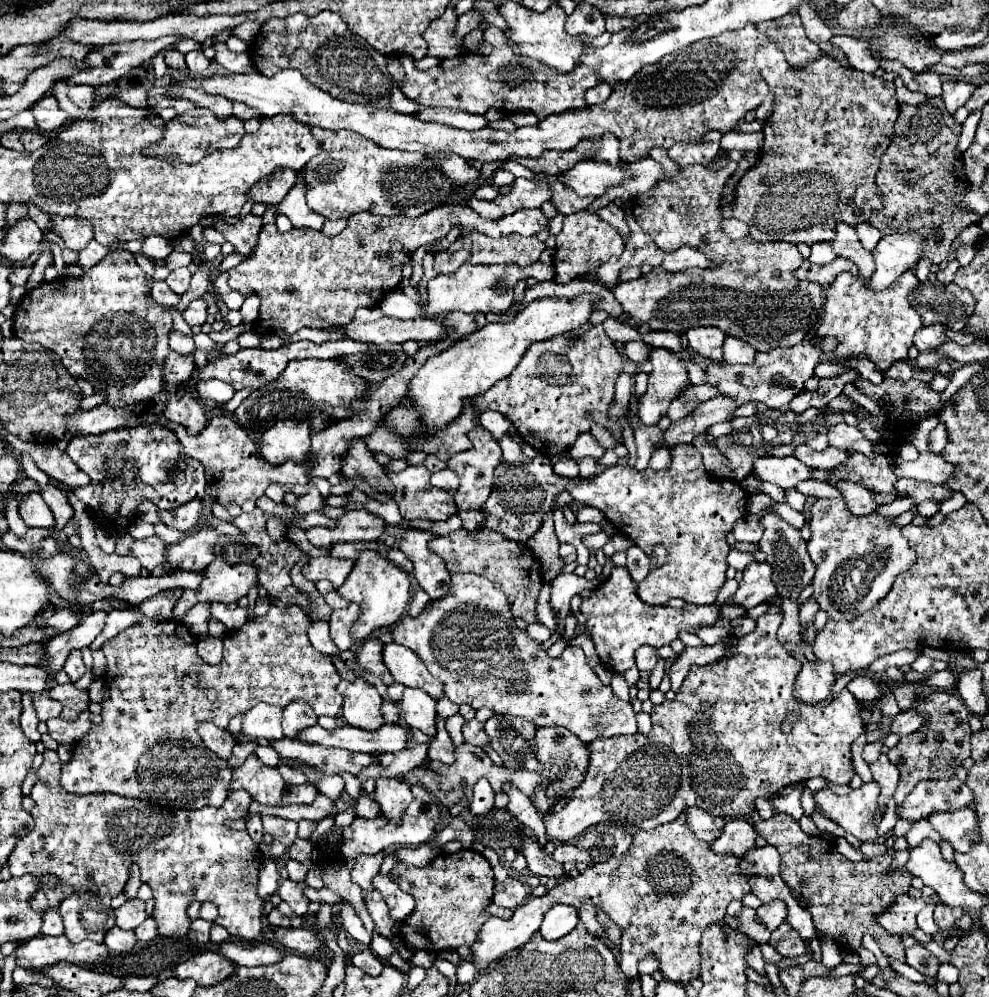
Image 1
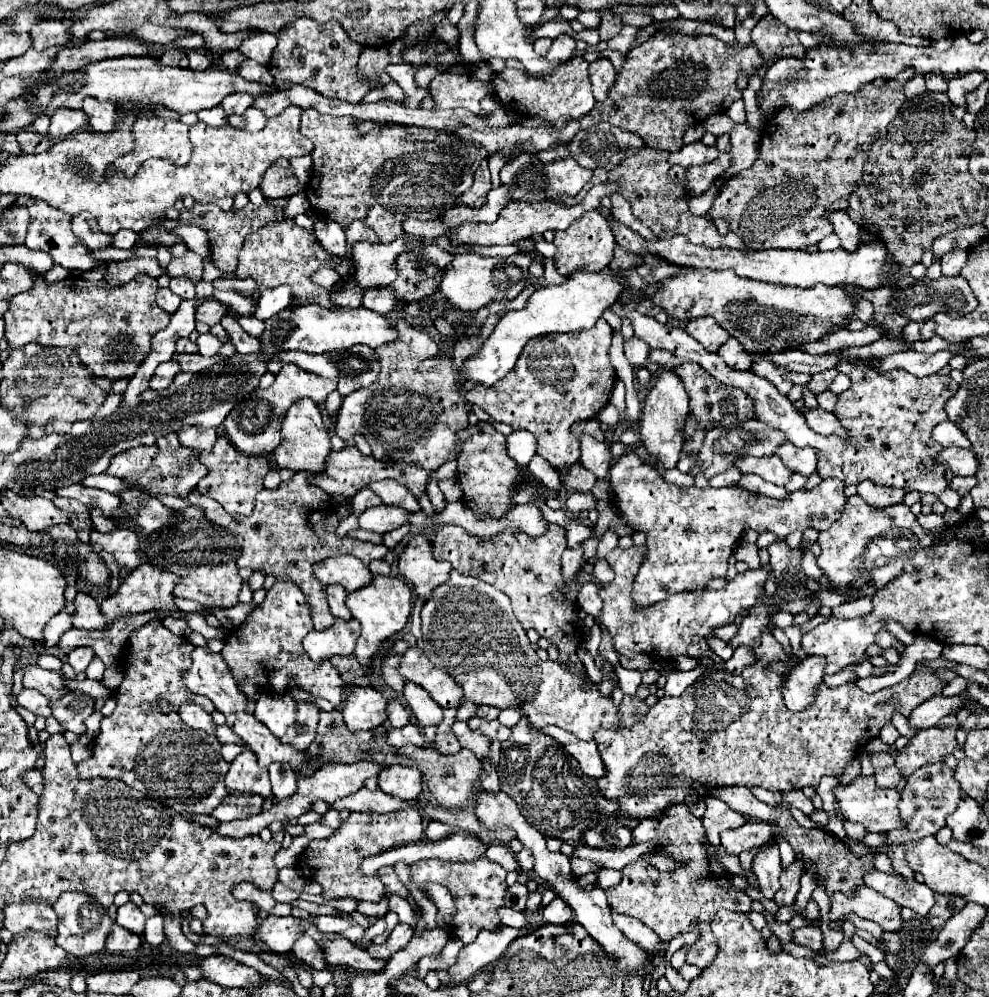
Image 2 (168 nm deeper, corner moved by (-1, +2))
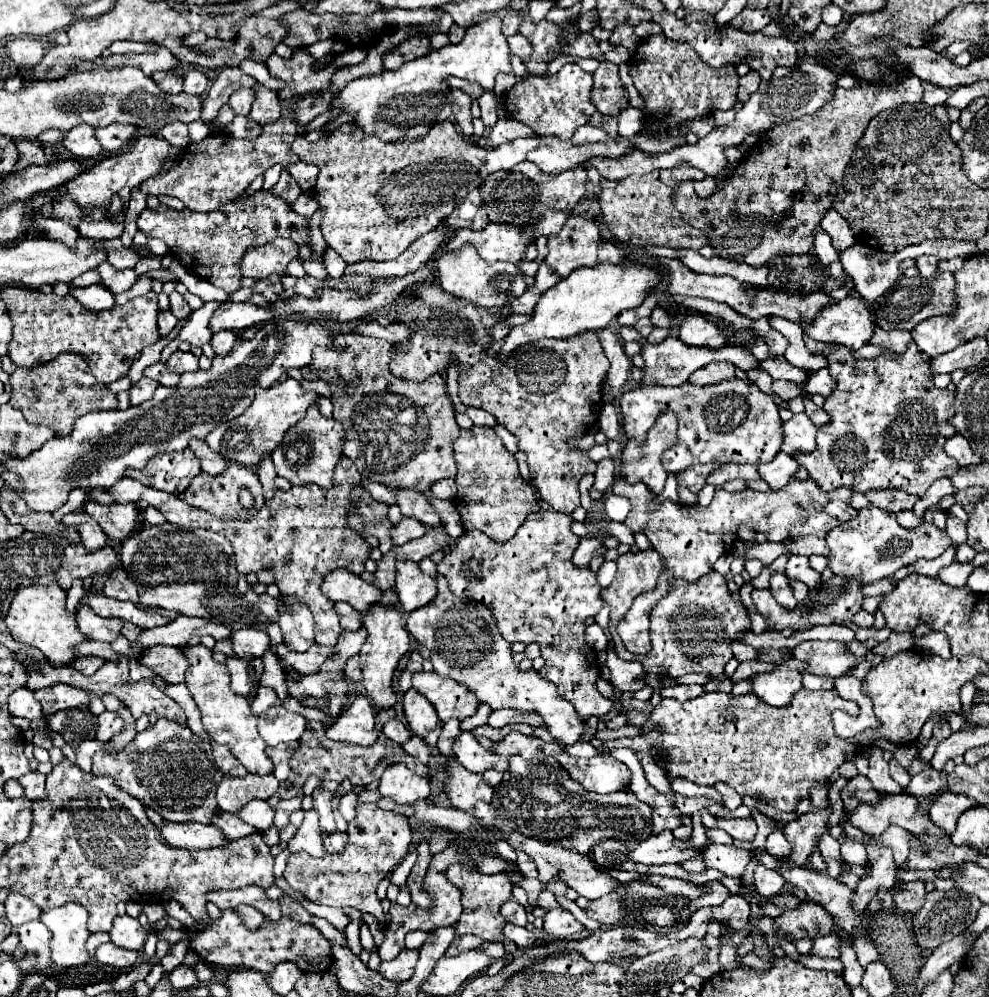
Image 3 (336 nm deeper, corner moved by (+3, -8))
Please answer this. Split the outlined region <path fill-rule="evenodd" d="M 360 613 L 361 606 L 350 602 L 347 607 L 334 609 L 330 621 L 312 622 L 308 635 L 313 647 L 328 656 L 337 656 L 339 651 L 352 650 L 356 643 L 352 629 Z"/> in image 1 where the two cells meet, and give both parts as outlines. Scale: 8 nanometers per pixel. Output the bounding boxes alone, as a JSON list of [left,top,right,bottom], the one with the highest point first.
[[328,602,361,651],[308,622,340,656]]

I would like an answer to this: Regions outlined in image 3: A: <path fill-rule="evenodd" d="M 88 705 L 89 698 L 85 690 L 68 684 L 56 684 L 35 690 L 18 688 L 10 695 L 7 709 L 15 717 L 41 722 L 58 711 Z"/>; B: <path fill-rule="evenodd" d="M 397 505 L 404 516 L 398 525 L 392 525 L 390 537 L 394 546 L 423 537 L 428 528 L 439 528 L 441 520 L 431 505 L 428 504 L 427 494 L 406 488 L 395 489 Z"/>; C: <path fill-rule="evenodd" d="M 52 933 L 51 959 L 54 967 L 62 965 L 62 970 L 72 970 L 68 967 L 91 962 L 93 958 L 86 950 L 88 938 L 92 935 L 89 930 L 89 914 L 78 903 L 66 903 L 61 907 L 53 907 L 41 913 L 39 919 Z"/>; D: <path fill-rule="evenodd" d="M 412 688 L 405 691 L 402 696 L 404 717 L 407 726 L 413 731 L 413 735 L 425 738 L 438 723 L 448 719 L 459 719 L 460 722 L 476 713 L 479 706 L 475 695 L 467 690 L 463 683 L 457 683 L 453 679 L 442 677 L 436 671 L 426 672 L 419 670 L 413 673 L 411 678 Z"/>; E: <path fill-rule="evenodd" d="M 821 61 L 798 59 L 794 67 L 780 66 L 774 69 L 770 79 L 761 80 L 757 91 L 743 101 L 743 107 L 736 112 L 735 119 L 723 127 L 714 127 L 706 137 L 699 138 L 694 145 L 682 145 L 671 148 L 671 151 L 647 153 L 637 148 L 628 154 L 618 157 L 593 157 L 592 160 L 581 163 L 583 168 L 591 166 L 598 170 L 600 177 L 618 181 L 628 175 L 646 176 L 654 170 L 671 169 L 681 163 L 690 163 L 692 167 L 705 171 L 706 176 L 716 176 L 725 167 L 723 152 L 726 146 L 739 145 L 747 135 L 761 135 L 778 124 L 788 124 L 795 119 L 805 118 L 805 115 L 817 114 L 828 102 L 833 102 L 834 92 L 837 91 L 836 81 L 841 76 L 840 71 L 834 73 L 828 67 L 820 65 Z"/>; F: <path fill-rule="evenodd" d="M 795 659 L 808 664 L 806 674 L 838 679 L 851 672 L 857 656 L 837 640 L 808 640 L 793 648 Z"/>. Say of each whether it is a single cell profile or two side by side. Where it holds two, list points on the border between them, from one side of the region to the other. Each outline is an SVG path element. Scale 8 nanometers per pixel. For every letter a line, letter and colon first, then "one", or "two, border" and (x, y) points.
A: two, border (33, 690), (32, 696), (41, 707), (42, 714), (45, 717)
B: two, border (404, 517), (415, 518), (428, 527)
C: one
D: two, border (412, 688), (417, 690), (431, 704), (440, 721)
E: one
F: one

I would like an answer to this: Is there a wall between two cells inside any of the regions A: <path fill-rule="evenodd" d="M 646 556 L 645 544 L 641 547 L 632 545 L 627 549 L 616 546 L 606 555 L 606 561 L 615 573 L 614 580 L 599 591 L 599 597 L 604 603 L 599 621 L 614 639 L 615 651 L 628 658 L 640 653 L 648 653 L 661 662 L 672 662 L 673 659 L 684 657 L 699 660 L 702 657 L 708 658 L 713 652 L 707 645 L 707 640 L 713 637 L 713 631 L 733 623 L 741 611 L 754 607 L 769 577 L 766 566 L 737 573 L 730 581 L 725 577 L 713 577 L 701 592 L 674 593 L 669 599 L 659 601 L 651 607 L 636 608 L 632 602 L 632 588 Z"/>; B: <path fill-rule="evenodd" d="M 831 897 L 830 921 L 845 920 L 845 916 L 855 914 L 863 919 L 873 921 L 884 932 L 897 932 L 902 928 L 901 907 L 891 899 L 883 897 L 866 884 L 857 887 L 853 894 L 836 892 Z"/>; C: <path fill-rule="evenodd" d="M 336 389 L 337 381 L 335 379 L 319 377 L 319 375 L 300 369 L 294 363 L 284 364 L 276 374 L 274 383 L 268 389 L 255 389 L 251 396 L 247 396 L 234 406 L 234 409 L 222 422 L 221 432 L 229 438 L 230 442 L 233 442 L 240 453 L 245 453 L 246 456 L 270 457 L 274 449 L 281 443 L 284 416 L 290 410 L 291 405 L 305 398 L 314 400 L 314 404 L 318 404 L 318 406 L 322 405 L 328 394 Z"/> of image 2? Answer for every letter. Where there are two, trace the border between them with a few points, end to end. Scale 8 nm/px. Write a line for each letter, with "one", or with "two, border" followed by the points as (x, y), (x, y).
A: one
B: one
C: one

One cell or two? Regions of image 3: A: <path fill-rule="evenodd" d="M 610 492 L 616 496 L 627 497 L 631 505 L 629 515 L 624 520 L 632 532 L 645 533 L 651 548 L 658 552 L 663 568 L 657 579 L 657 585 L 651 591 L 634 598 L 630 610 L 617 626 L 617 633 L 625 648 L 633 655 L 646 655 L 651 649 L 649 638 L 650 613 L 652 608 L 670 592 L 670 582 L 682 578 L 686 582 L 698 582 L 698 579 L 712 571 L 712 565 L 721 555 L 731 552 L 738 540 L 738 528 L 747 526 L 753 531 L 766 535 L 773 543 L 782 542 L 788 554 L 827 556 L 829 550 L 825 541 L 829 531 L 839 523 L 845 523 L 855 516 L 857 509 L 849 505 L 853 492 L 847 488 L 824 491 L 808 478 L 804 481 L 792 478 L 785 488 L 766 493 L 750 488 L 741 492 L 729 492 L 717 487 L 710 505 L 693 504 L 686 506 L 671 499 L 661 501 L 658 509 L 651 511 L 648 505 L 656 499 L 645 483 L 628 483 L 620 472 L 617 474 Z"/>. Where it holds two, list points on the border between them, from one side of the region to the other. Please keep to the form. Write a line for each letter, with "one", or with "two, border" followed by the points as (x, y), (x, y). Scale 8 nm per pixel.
A: two, border (824, 538), (813, 534), (804, 534), (781, 541)

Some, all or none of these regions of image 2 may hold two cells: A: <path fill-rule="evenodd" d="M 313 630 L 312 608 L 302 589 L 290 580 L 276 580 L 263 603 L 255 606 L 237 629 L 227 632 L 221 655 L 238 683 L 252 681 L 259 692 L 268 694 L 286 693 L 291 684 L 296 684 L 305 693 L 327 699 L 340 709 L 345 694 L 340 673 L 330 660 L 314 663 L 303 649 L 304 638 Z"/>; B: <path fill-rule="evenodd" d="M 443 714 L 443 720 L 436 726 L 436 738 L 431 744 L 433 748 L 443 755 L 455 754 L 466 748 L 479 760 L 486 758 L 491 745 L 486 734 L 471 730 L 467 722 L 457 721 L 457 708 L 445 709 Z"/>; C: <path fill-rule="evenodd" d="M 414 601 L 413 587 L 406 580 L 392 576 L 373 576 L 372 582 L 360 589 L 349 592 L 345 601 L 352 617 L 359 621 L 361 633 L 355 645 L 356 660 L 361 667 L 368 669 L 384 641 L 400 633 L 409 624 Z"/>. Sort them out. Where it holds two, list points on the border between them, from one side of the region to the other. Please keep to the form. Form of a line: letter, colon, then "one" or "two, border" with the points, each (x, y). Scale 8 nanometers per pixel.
A: one
B: two, border (456, 721), (451, 725), (451, 730), (459, 744), (463, 747)
C: one

